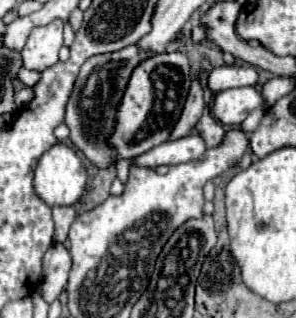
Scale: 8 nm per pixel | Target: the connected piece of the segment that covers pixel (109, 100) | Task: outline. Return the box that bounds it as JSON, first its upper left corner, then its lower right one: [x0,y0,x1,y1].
[65,44,151,168]

